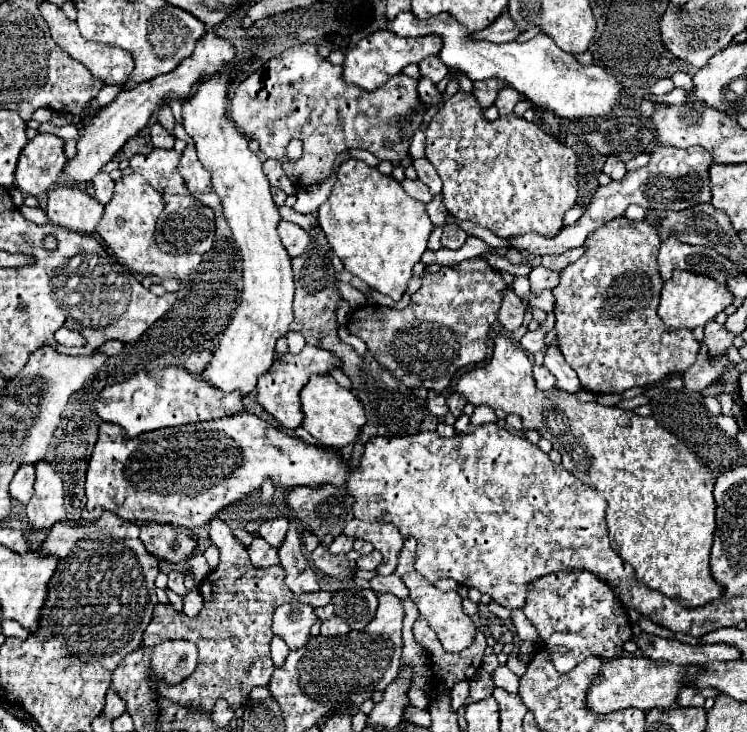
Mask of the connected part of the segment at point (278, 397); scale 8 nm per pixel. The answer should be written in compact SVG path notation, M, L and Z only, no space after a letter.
M305 345L305 349L297 355L285 353L277 355L273 361L273 367L269 373L263 373L257 383L257 401L265 407L267 413L271 413L283 427L295 429L301 425L303 413L301 413L301 403L299 403L299 391L303 385L309 381L311 375L323 375L329 373L331 369L341 369L341 361L337 355L329 353L327 349L319 349L315 345Z

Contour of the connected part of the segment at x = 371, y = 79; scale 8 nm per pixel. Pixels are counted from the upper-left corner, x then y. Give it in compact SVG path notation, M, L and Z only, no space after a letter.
M385 29L377 31L365 39L361 39L347 55L343 61L343 79L347 83L353 83L361 87L363 91L373 91L381 87L387 79L393 75L401 73L401 69L409 63L421 63L429 55L437 55L441 51L441 37L437 35L427 35L427 37L397 37L397 33Z

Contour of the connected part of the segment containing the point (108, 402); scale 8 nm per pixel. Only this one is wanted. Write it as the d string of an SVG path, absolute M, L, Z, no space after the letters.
M165 367L165 369L149 369L133 375L125 383L115 383L105 387L97 397L97 415L103 421L117 423L125 429L129 437L137 437L139 433L177 427L187 423L223 419L245 411L245 403L241 393L225 393L207 381L201 381L199 375L189 373L183 367Z

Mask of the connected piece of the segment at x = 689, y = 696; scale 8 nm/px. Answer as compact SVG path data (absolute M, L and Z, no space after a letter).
M685 687L685 689L679 691L677 705L681 705L681 707L701 707L703 703L705 703L705 697L701 695L701 689Z

